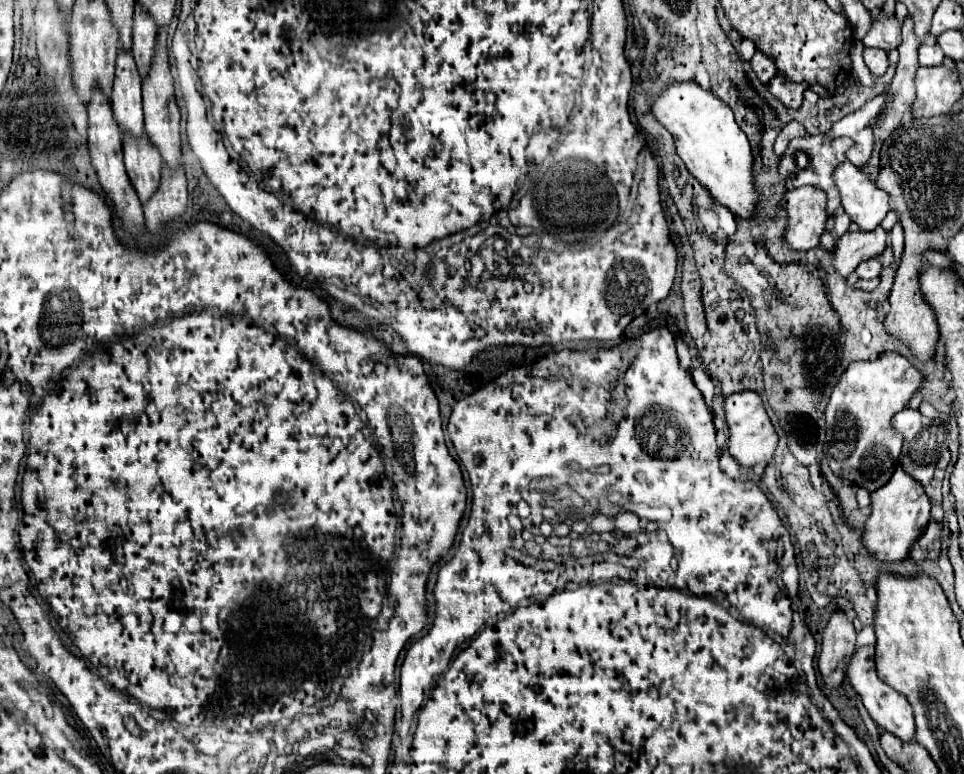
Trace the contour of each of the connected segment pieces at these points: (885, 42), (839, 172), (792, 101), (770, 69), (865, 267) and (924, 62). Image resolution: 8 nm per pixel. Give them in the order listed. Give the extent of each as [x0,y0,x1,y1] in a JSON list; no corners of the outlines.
[[862,11,901,50],[833,160,889,230],[769,74,805,108],[751,52,777,84],[857,258,883,280],[919,44,945,66]]

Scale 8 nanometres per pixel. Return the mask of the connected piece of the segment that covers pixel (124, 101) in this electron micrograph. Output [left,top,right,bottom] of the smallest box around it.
[111,50,143,134]

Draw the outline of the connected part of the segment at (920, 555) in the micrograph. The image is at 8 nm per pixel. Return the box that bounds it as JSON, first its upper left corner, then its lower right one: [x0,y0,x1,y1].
[911,518,943,562]

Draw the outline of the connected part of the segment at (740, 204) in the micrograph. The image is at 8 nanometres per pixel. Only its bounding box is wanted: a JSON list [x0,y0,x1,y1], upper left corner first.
[653,82,759,220]

